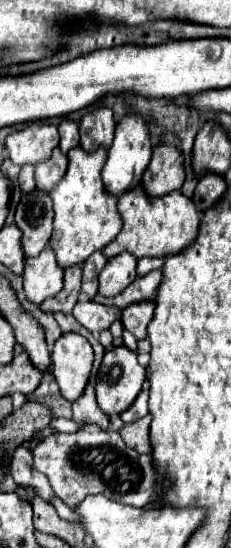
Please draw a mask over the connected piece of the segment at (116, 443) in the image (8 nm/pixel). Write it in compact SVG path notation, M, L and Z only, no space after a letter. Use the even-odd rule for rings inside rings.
M83 425L77 433L55 433L39 441L33 449L35 469L41 471L55 495L69 507L79 505L87 495L103 493L111 501L145 507L155 501L155 469L151 455L129 449L117 431L103 431L97 425Z

